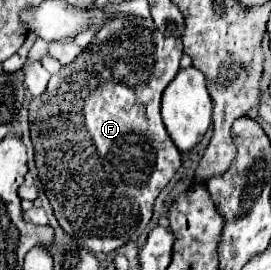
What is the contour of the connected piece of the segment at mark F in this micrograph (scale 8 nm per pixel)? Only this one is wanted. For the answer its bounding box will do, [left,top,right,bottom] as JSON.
[28,16,182,254]

